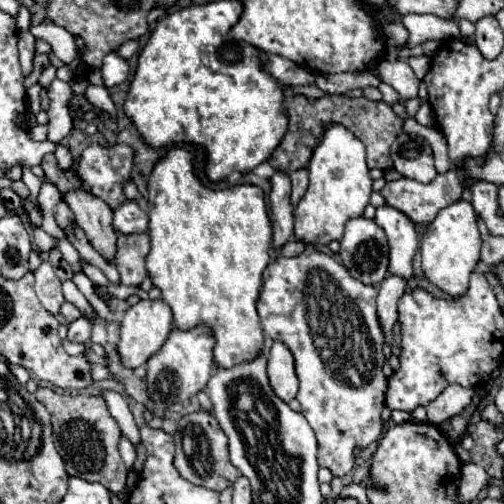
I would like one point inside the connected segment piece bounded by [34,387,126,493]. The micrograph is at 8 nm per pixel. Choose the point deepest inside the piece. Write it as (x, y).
(86, 435)

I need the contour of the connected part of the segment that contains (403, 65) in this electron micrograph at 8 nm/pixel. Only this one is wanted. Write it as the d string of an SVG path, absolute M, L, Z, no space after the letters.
M396 59L396 61L382 61L378 65L378 73L380 79L388 85L392 85L400 97L404 99L412 99L418 95L418 77L414 75L414 71L408 67L406 61Z

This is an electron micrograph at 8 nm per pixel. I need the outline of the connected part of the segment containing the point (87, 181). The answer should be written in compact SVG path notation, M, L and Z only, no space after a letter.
M116 143L112 147L100 147L100 145L88 147L82 153L80 169L78 169L80 189L94 195L94 197L100 197L112 209L120 207L124 203L124 199L126 199L124 197L124 183L130 181L132 167L134 167L134 153L136 151L130 145L122 145L122 143Z

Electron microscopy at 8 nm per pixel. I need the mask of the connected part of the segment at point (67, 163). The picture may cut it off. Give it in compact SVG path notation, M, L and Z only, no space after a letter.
M58 145L55 151L55 157L62 169L68 169L73 164L72 155L66 146Z

